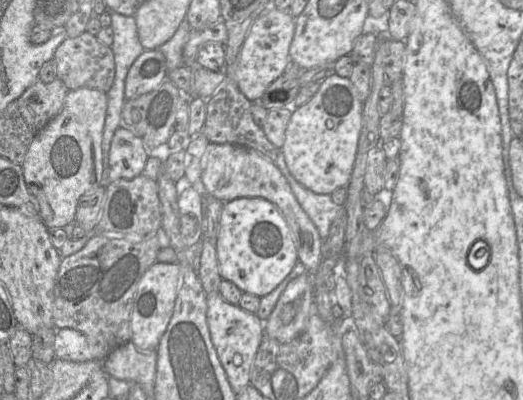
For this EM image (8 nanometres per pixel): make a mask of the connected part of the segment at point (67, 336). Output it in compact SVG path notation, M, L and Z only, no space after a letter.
M72 328L56 329L54 349L58 359L72 362L97 360L85 335Z

